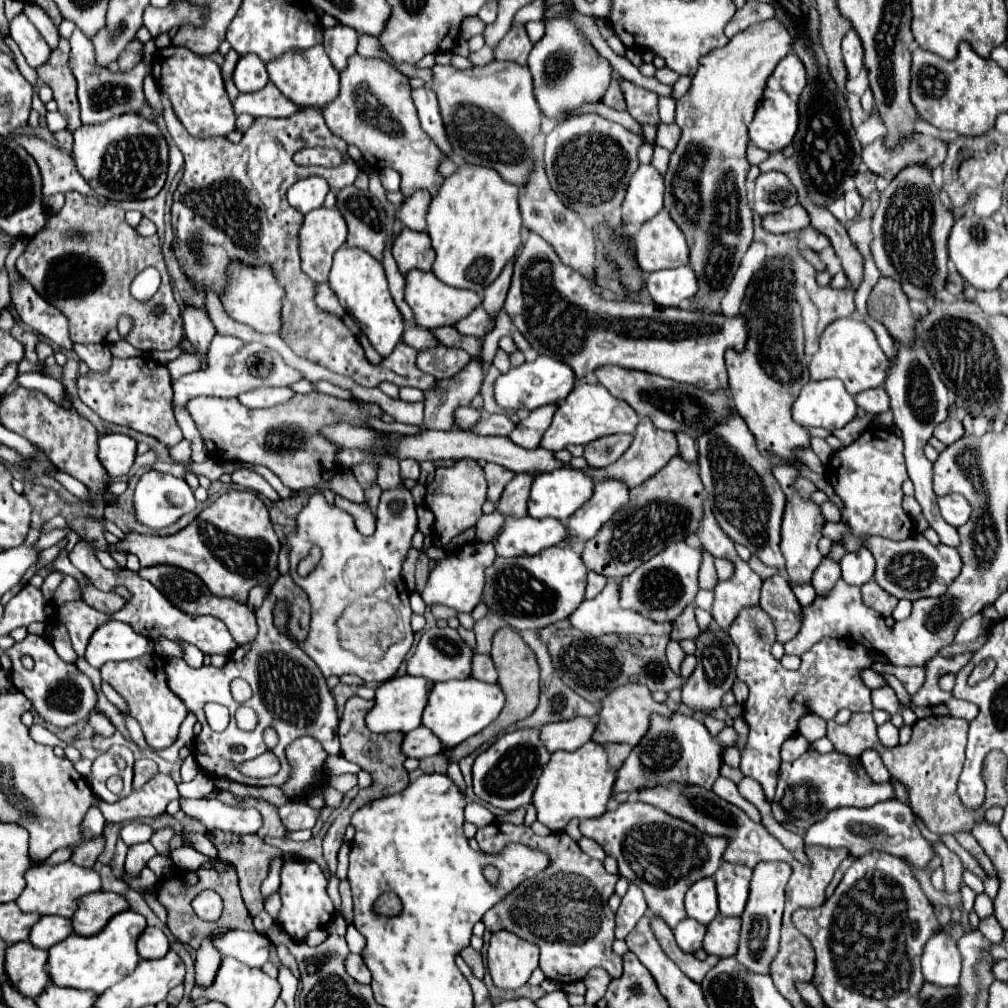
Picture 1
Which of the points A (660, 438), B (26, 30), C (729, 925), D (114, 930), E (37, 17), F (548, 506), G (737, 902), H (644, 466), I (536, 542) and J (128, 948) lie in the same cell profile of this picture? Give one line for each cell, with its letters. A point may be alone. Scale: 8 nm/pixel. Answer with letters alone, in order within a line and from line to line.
A H
B
C
D J
E
F
G
I

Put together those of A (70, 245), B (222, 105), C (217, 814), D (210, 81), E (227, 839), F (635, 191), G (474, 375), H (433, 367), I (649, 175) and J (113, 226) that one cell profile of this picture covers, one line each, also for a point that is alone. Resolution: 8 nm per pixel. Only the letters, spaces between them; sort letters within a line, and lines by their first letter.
A J
B D
C
E
F I
G
H

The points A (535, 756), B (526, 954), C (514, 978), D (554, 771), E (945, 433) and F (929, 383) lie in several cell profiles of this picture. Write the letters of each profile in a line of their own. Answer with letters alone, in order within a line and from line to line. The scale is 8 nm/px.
A
B C
D
E
F

